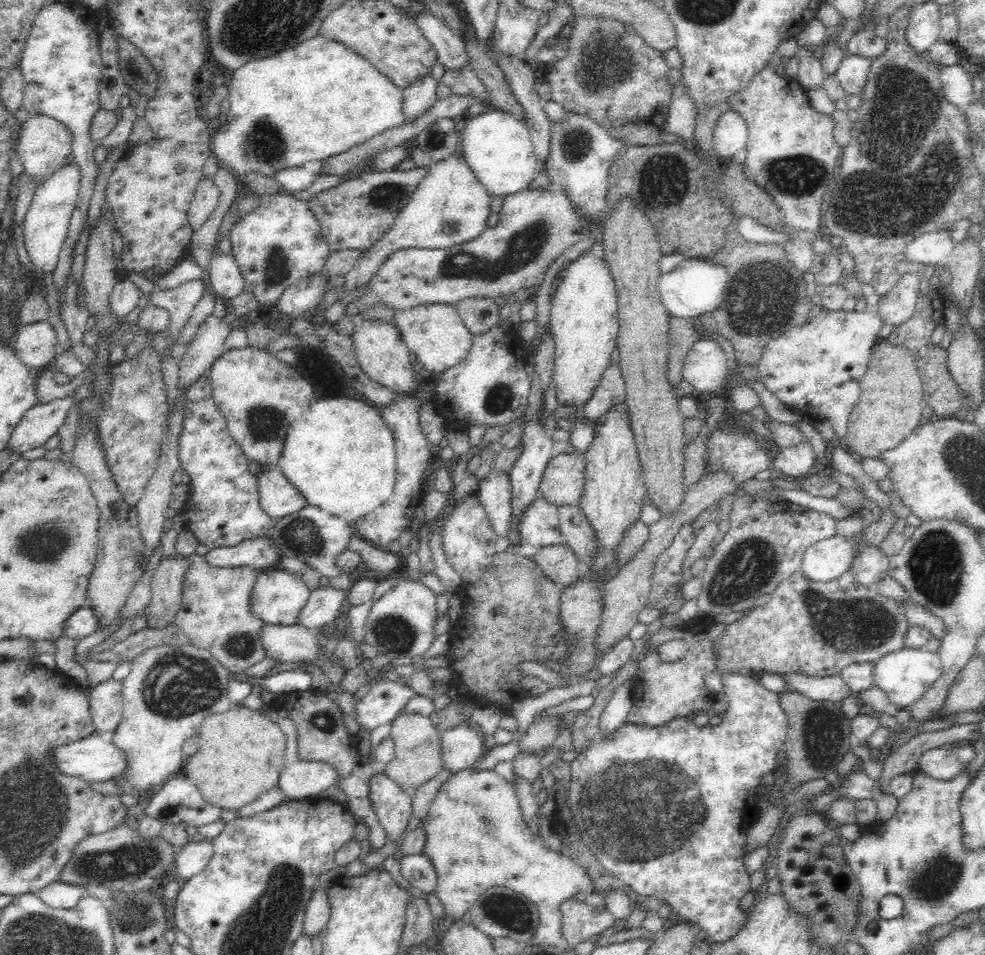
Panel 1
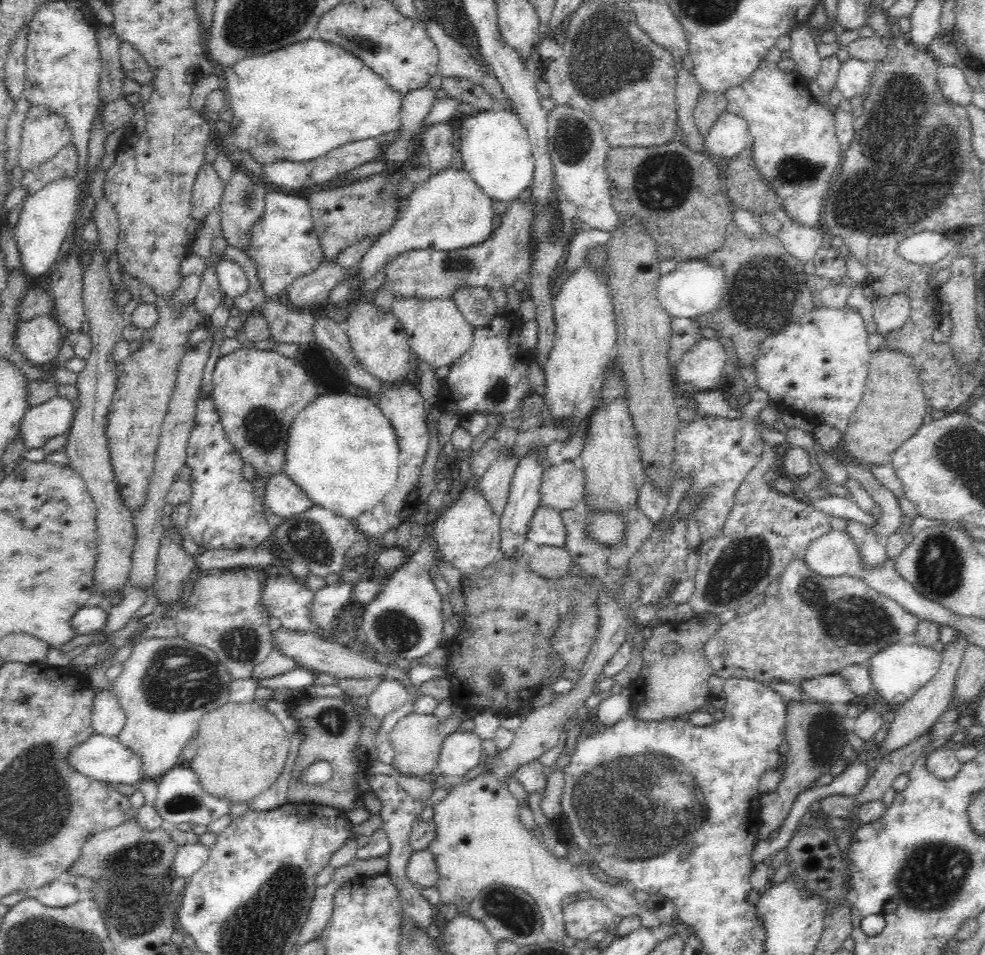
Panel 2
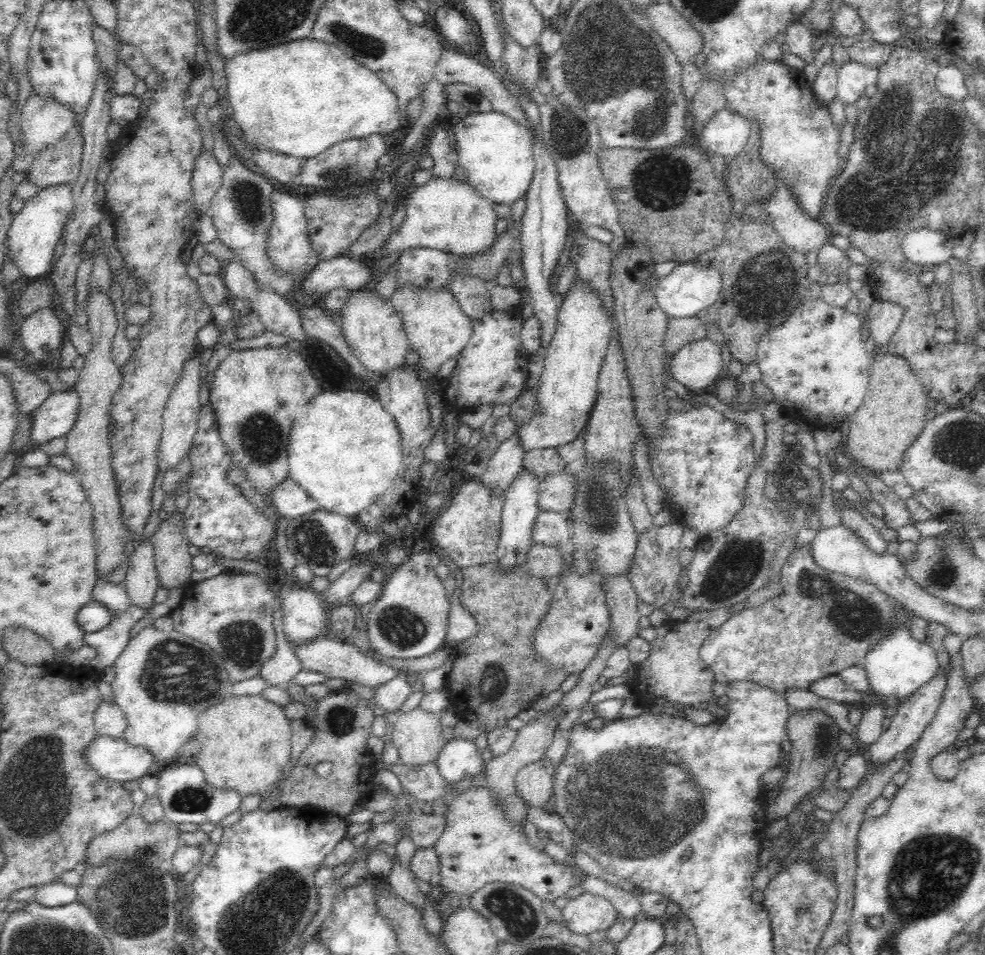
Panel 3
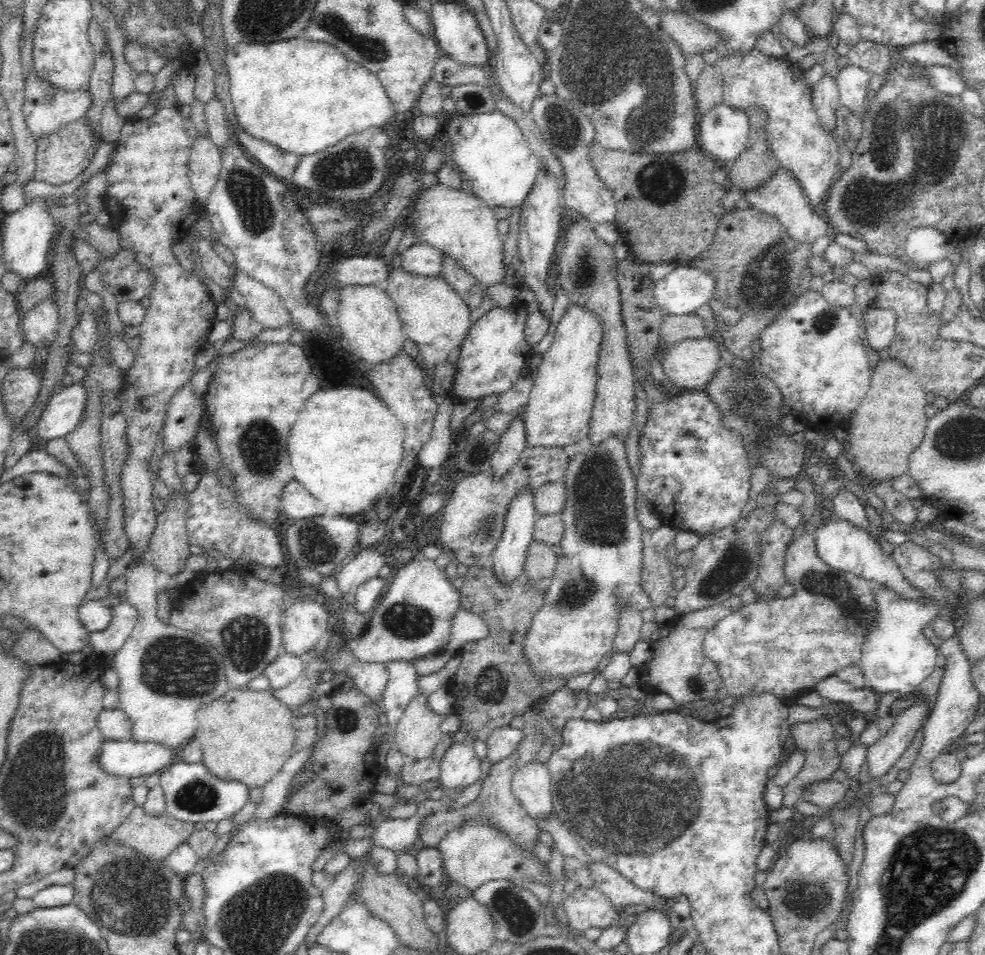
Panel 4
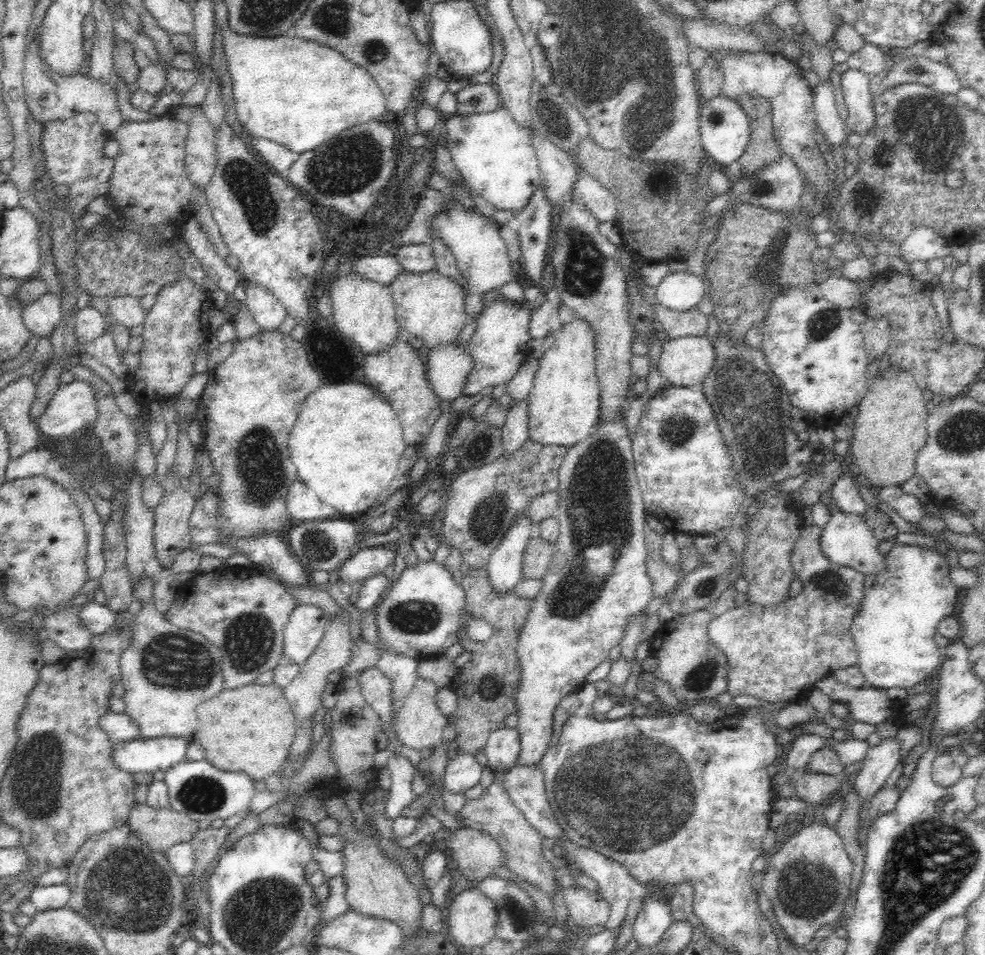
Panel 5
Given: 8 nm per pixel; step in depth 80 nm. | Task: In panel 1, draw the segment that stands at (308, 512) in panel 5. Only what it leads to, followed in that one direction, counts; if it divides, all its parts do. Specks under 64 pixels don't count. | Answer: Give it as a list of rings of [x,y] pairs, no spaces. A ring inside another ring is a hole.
[[[278,464],[262,467],[256,474],[256,487],[260,509],[273,520],[282,519],[307,506],[302,494],[290,484]]]

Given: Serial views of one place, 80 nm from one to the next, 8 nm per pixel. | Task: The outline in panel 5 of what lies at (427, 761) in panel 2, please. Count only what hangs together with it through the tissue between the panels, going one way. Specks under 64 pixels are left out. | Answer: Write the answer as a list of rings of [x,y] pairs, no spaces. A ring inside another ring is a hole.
[[[418,679],[414,683],[414,688],[406,695],[403,707],[397,714],[397,721],[394,724],[394,730],[400,744],[413,748],[418,752],[426,752],[433,749],[442,742],[442,730],[449,717],[444,716],[440,709],[436,707],[434,696],[441,688],[432,681]]]

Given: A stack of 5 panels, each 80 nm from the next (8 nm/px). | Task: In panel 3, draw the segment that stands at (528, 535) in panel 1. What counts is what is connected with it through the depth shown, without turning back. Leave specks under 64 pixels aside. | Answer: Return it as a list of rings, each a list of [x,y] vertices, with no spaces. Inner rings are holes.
[[[540,510],[530,538],[534,544],[561,547],[569,542],[571,530],[566,514]]]

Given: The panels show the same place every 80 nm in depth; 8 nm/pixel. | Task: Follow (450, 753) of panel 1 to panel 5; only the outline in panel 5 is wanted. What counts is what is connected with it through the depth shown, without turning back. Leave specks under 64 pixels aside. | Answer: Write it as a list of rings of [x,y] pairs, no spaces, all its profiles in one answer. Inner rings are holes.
[[[454,751],[454,755],[449,758],[444,776],[443,785],[454,793],[464,793],[468,788],[472,788],[479,783],[482,766],[476,761],[474,754],[469,752]]]

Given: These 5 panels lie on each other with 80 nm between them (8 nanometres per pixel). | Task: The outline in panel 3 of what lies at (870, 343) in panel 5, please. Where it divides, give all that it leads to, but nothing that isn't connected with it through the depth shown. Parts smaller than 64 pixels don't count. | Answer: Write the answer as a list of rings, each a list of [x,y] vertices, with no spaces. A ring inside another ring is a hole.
[[[875,298],[869,309],[869,331],[877,347],[889,343],[902,322],[904,311],[901,304]]]

